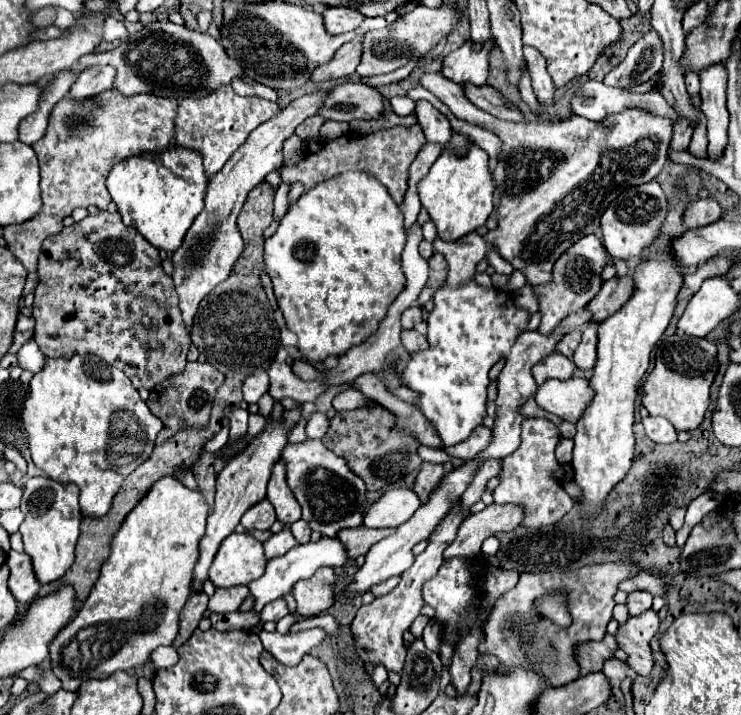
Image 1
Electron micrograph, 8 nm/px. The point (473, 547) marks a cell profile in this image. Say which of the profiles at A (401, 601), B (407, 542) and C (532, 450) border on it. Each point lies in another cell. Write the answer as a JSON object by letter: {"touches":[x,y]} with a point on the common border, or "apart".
{"A":{"touches":[455,537]},"B":"apart","C":{"touches":[515,504]}}

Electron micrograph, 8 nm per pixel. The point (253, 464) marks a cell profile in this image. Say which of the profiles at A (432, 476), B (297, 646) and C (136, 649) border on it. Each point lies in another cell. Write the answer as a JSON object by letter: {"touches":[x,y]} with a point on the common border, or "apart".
{"A":"apart","B":"apart","C":{"touches":[198,549]}}

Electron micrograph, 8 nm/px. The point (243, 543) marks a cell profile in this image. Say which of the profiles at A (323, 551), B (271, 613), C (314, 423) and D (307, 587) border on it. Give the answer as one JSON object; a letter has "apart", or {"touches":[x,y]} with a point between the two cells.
{"A":{"touches":[262,574]},"B":"apart","C":"apart","D":"apart"}

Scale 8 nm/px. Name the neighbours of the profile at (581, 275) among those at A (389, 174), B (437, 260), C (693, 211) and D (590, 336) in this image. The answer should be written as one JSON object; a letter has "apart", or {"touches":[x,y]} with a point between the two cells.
{"A":"apart","B":"apart","C":"apart","D":"apart"}

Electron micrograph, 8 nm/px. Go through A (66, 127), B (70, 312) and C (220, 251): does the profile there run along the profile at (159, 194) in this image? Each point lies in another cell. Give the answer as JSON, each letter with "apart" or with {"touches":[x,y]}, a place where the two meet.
{"A":{"touches":[125,159]},"B":{"touches":[137,231]},"C":{"touches":[194,218]}}

